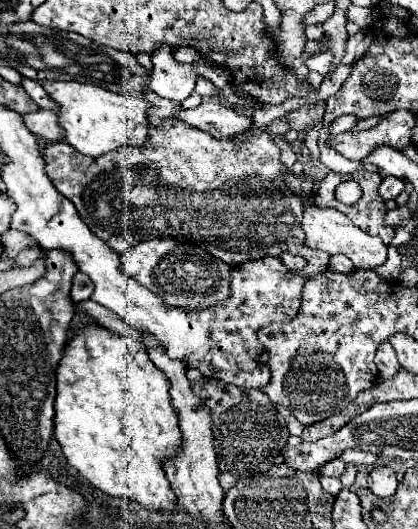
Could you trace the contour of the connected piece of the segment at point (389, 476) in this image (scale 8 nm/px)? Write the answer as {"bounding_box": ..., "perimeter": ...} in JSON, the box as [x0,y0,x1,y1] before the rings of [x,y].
{"bounding_box":[368,466,398,498],"perimeter":[[[380,466],[380,468],[374,468],[368,476],[368,488],[380,496],[380,498],[390,498],[394,492],[396,492],[396,486],[398,486],[398,480],[396,480],[396,474],[392,468],[388,466]]]}

